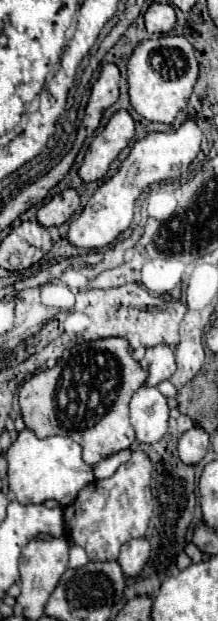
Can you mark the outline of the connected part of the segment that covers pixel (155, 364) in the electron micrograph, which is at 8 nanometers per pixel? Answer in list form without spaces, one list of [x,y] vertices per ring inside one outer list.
[[[155,345],[147,349],[145,357],[139,361],[145,369],[149,369],[147,385],[159,385],[175,373],[175,349],[169,345]]]

